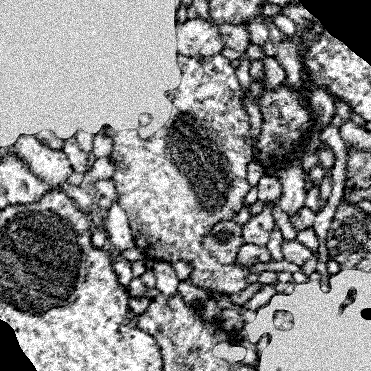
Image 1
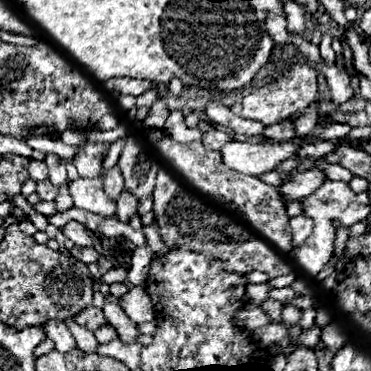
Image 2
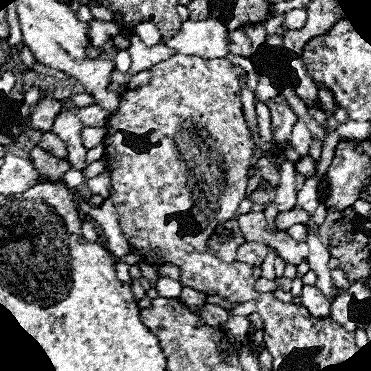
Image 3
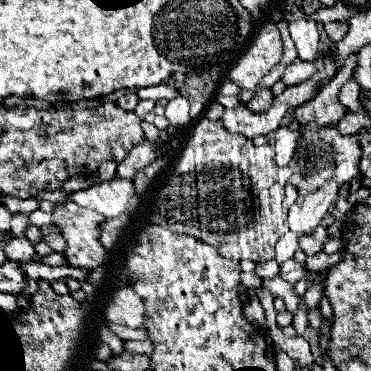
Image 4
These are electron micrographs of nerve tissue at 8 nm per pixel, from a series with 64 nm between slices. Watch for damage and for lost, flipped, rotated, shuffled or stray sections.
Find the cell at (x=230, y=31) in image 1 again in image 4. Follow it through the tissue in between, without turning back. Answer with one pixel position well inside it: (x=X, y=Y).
(x=292, y=271)

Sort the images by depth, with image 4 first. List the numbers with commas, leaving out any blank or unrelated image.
4, 2, 1, 3

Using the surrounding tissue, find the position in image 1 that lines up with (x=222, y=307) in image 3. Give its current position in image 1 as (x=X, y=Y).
(x=218, y=307)

